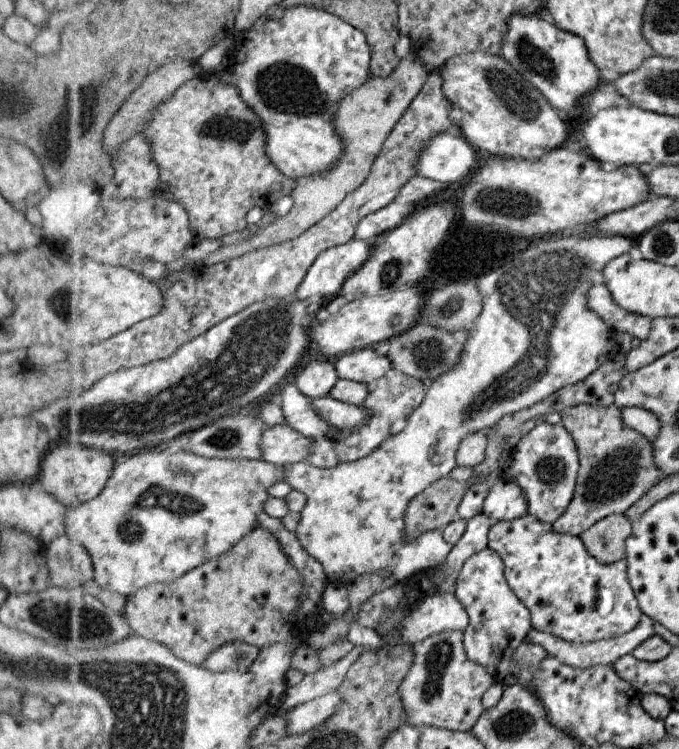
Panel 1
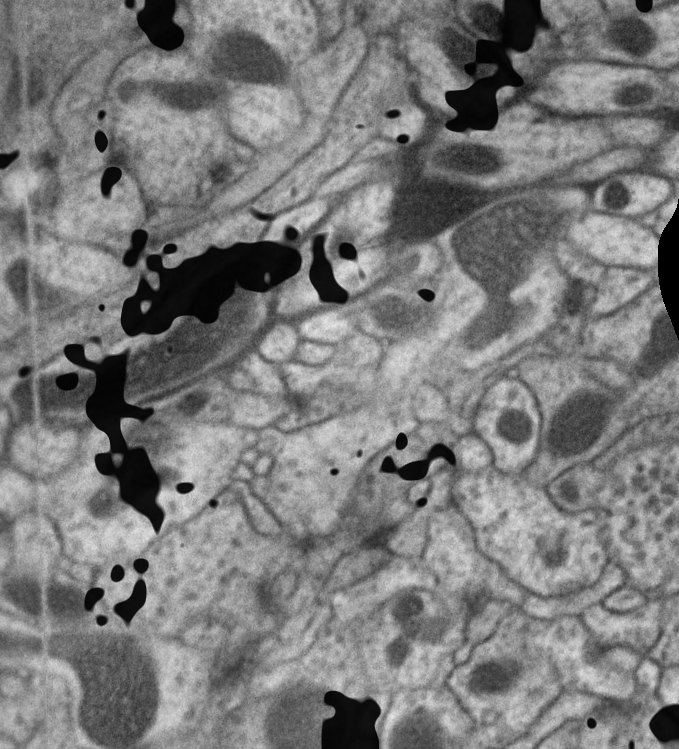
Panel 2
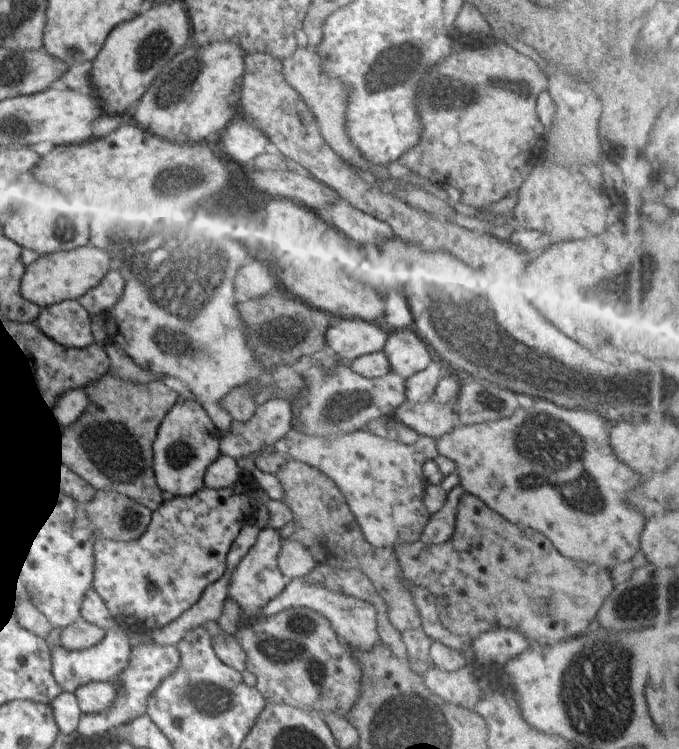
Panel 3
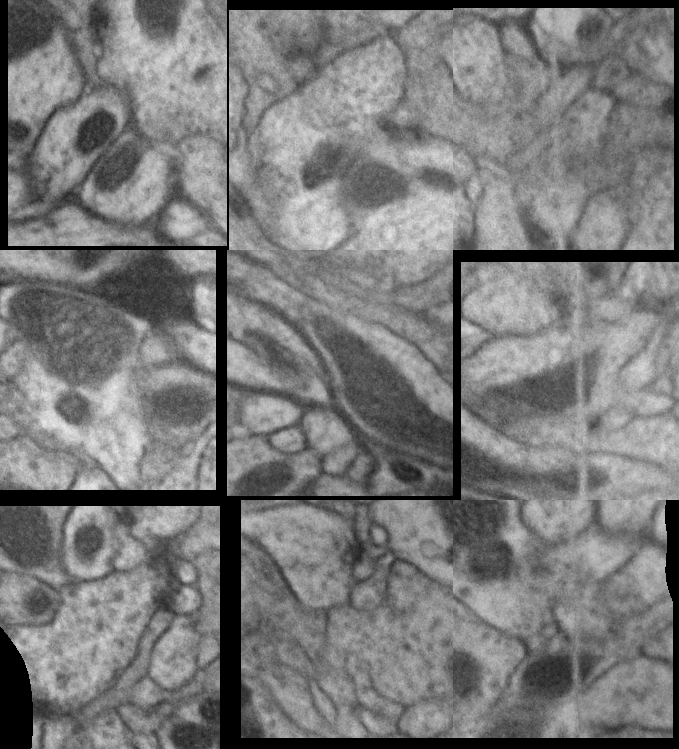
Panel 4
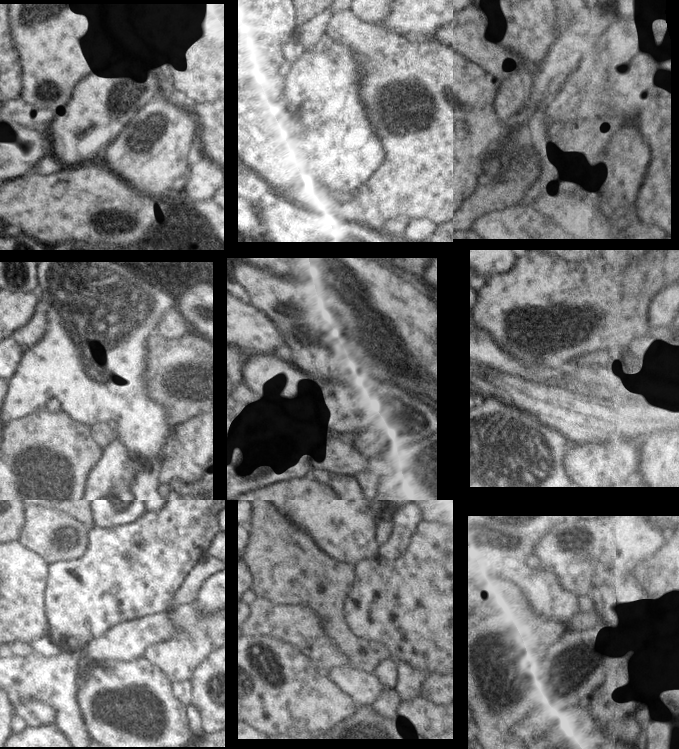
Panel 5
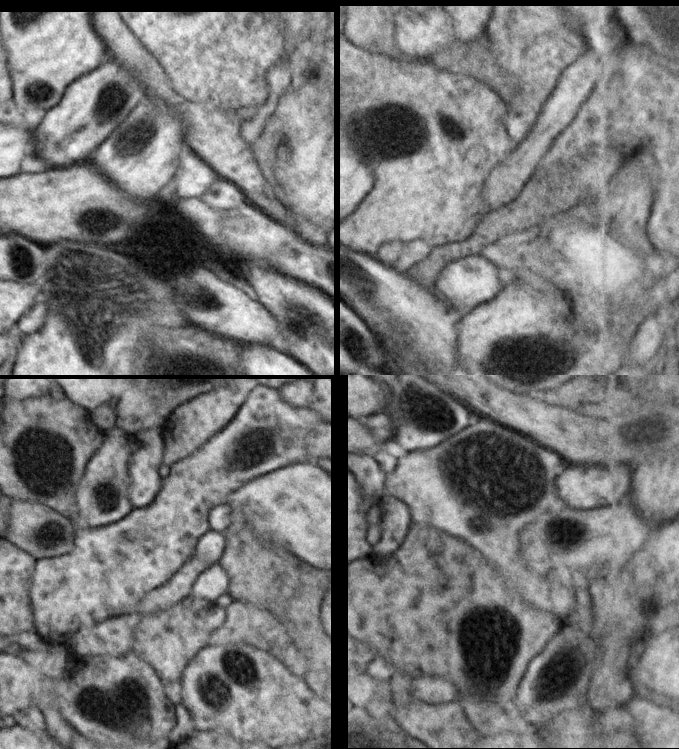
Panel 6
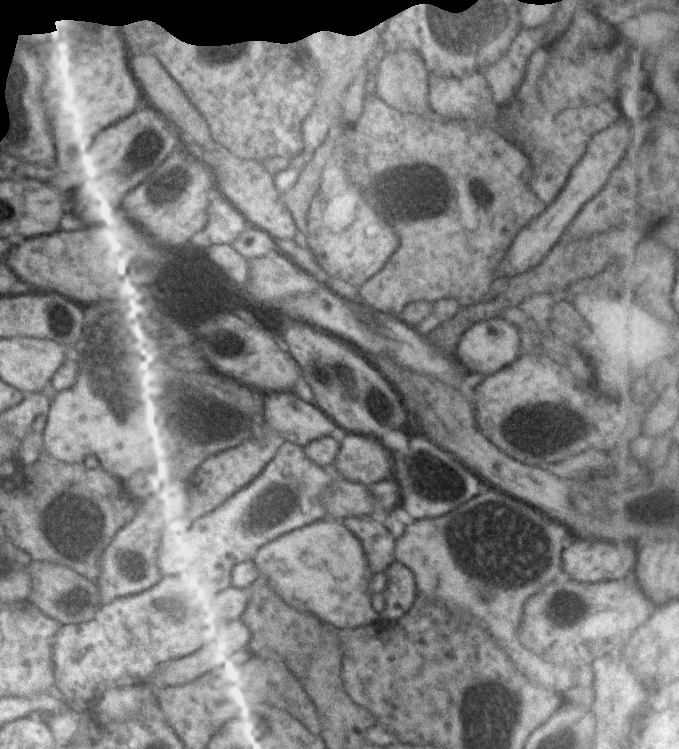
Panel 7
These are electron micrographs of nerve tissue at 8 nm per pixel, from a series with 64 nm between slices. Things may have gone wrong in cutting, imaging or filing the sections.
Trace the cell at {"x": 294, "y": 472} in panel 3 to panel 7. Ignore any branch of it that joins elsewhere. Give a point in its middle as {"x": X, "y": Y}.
{"x": 310, "y": 649}

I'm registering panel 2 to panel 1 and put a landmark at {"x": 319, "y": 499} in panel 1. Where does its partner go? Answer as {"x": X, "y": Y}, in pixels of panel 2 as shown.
{"x": 283, "y": 462}

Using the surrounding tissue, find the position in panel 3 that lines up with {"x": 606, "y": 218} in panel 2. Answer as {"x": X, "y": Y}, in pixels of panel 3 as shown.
{"x": 74, "y": 251}

